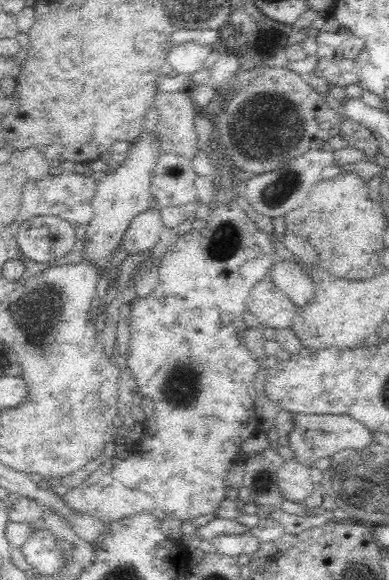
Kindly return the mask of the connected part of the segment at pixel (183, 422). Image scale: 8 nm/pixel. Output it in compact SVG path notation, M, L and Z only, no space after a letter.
M231 198L230 203L212 204L210 216L206 219L205 227L198 230L190 230L181 235L171 247L163 254L161 262L158 266L158 284L153 293L145 298L132 296L130 305L130 341L126 355L127 365L137 383L137 393L141 397L149 397L153 400L155 408L153 417L147 419L143 429L143 437L136 443L133 449L133 457L124 461L115 458L108 458L105 463L95 468L95 471L85 478L82 484L78 484L69 488L62 496L62 500L77 513L90 515L99 519L99 521L111 523L111 521L119 521L125 517L131 517L135 513L151 513L159 521L169 519L169 517L185 520L192 520L195 517L205 515L214 517L225 496L225 477L229 473L229 468L236 463L237 458L241 454L241 445L251 437L251 435L265 425L261 422L260 417L255 414L255 399L257 394L253 387L253 380L258 375L258 371L262 371L259 359L253 358L251 351L247 349L247 345L242 343L239 333L242 333L246 327L243 322L243 313L246 309L246 301L249 297L251 288L259 283L262 279L268 277L268 273L277 263L279 257L275 253L274 241L263 230L243 212L243 209L235 203Z

